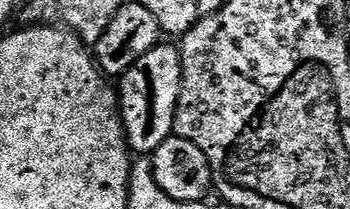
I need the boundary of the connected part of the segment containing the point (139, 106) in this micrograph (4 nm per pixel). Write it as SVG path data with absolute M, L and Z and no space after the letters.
M175 44L155 45L136 65L130 66L118 81L120 121L124 124L124 140L136 155L151 155L167 137L173 136L176 104L180 98L180 51Z

